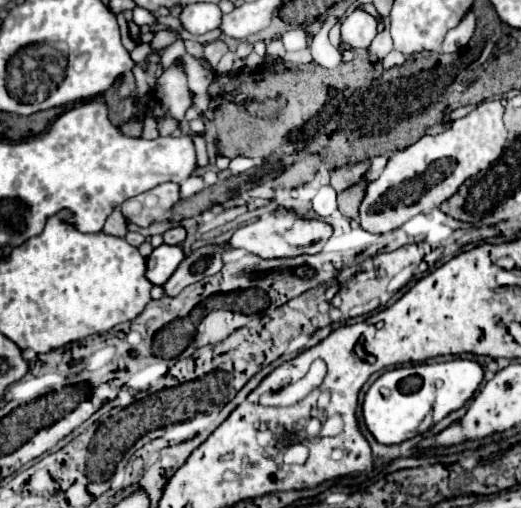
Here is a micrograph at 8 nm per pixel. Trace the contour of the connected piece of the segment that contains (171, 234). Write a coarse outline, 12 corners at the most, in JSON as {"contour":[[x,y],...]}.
{"contour":[[172,227],[164,235],[166,245],[182,245],[184,227]]}

